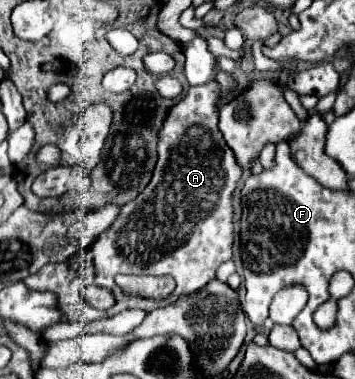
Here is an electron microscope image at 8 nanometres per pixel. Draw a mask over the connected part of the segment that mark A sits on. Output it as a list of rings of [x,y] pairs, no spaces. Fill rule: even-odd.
[[[211,81],[205,85],[191,87],[187,95],[169,109],[163,127],[159,131],[159,145],[157,145],[157,165],[151,177],[151,183],[143,189],[141,195],[137,195],[133,201],[125,203],[121,207],[121,215],[115,219],[115,223],[97,237],[97,241],[83,253],[79,253],[79,269],[75,261],[57,263],[57,265],[45,265],[39,269],[35,275],[25,279],[25,285],[31,289],[39,291],[51,291],[59,299],[59,309],[65,313],[69,321],[81,321],[81,323],[91,323],[101,317],[111,317],[123,309],[143,309],[143,311],[153,311],[157,307],[165,307],[173,301],[177,301],[181,295],[195,293],[203,285],[207,285],[211,279],[215,279],[215,269],[231,259],[231,245],[233,245],[233,223],[231,223],[231,193],[237,187],[237,181],[241,177],[241,167],[237,165],[237,159],[231,155],[231,149],[225,145],[225,139],[221,137],[221,131],[217,127],[219,123],[219,83]],[[195,129],[199,135],[189,137],[187,131]],[[117,273],[133,273],[133,275],[173,275],[177,281],[177,289],[167,297],[161,299],[161,303],[149,303],[147,299],[119,299],[117,295],[117,283],[115,275]],[[87,285],[101,285],[107,287],[115,293],[117,303],[109,311],[97,311],[93,309],[81,295],[83,287]]]

